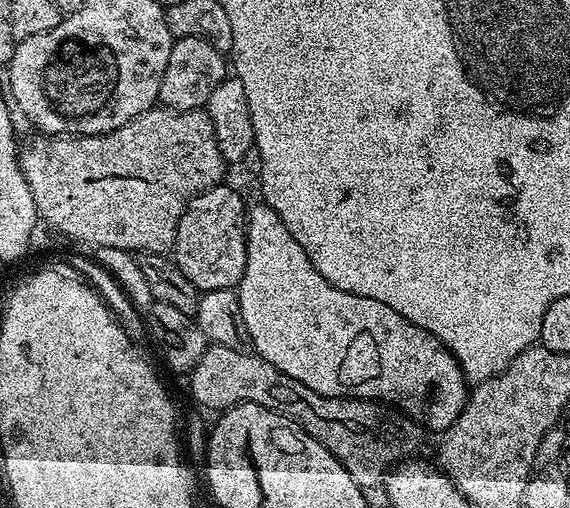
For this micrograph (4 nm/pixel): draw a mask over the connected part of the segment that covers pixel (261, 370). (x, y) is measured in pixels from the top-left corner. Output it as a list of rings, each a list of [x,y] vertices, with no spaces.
[[[209,344],[187,380],[190,394],[205,408],[224,410],[237,404],[254,404],[291,418],[328,450],[363,490],[370,490],[376,484],[378,487],[390,469],[420,453],[417,451],[421,448],[423,429],[404,412],[381,402],[355,400],[344,394],[324,396],[248,351]]]

